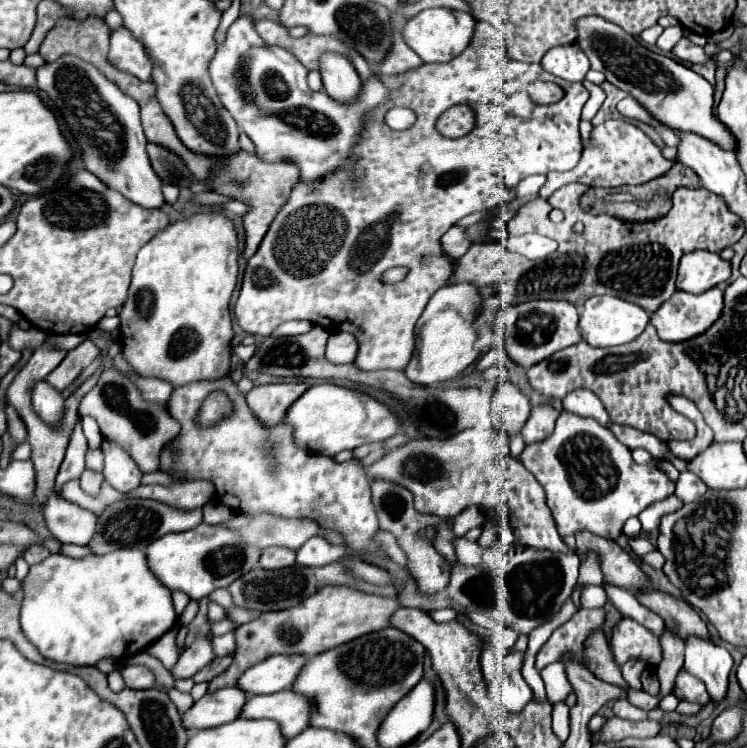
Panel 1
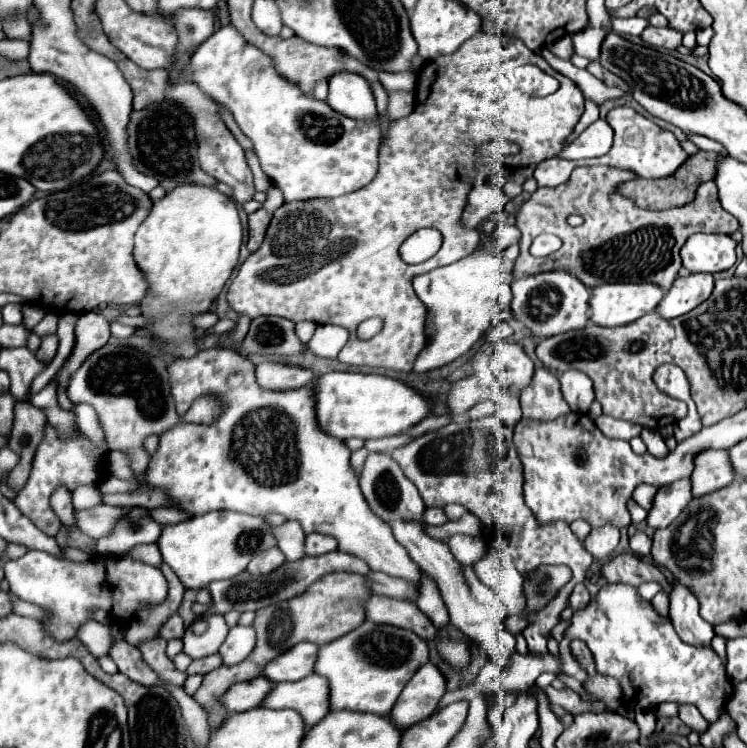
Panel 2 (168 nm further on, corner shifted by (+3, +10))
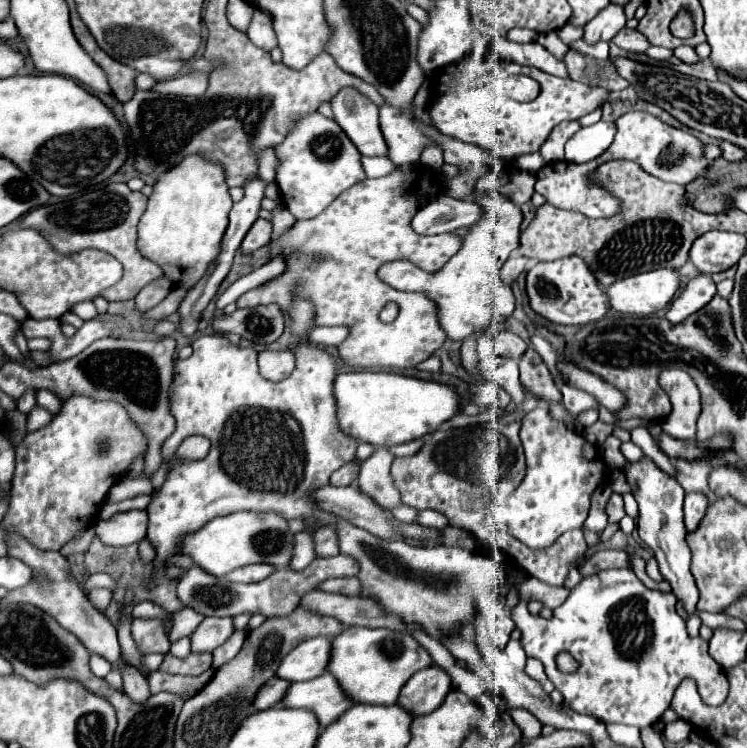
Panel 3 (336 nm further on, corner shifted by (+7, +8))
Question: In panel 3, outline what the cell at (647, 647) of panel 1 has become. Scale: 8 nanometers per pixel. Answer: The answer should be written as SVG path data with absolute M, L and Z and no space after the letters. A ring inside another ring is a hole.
M609 569L597 575L585 577L577 587L573 587L569 599L553 611L551 619L541 619L529 615L527 603L519 603L511 609L509 617L521 629L521 647L527 657L539 659L545 667L547 679L565 697L565 705L577 713L591 715L603 723L623 723L633 727L647 727L657 723L657 719L669 707L675 689L683 679L693 679L703 703L709 707L719 707L727 699L729 683L723 667L709 655L707 641L701 637L689 637L683 617L675 609L673 593L659 593L647 589L633 569ZM569 651L581 667L575 673L561 673L555 663L555 655Z

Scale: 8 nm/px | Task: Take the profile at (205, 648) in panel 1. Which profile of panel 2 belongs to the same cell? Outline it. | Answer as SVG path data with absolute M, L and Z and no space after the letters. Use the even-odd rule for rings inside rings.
M205 613L203 617L196 619L187 628L185 639L183 639L183 643L185 643L183 651L193 659L213 655L225 641L227 631L229 631L229 627L227 627L223 615Z

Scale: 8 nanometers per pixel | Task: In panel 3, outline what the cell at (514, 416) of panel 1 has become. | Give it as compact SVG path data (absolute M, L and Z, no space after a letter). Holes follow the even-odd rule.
M499 331L495 335L495 353L501 357L521 359L525 349L527 349L527 343L511 331Z

